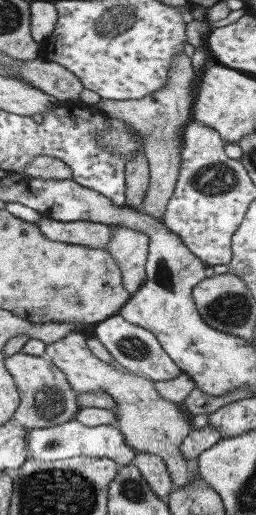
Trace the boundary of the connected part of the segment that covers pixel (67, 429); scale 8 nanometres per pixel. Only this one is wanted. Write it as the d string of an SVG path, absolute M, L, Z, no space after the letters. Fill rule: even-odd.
M75 419L50 428L26 428L26 459L57 461L73 456L106 457L118 465L132 463L137 452L129 447L115 425L101 424L87 427Z

